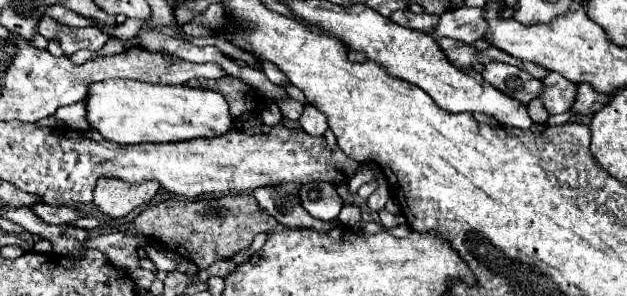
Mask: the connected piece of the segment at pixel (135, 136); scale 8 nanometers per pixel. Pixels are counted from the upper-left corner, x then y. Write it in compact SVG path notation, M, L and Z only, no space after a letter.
M108 79L94 83L86 99L88 123L108 141L120 145L138 143L174 143L192 139L210 139L226 135L232 129L232 115L226 99L214 89L194 89L186 85L158 85L128 79Z

